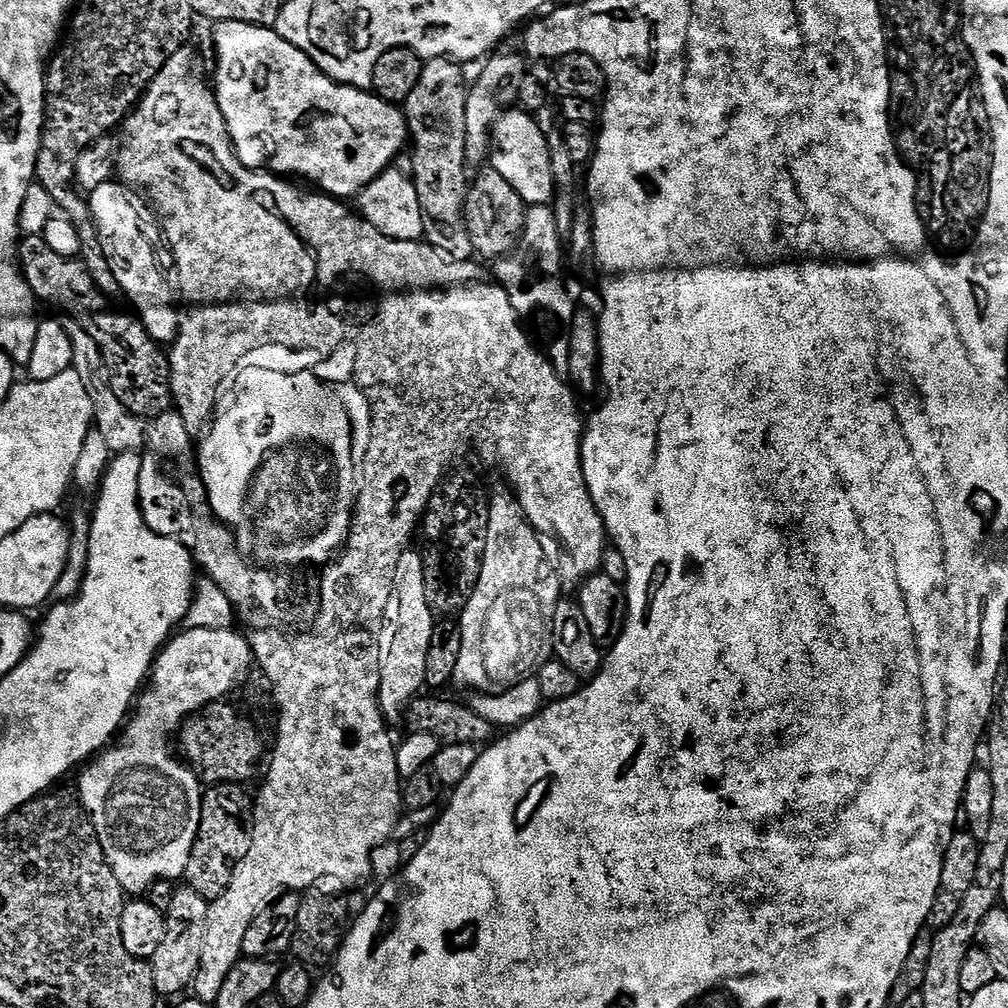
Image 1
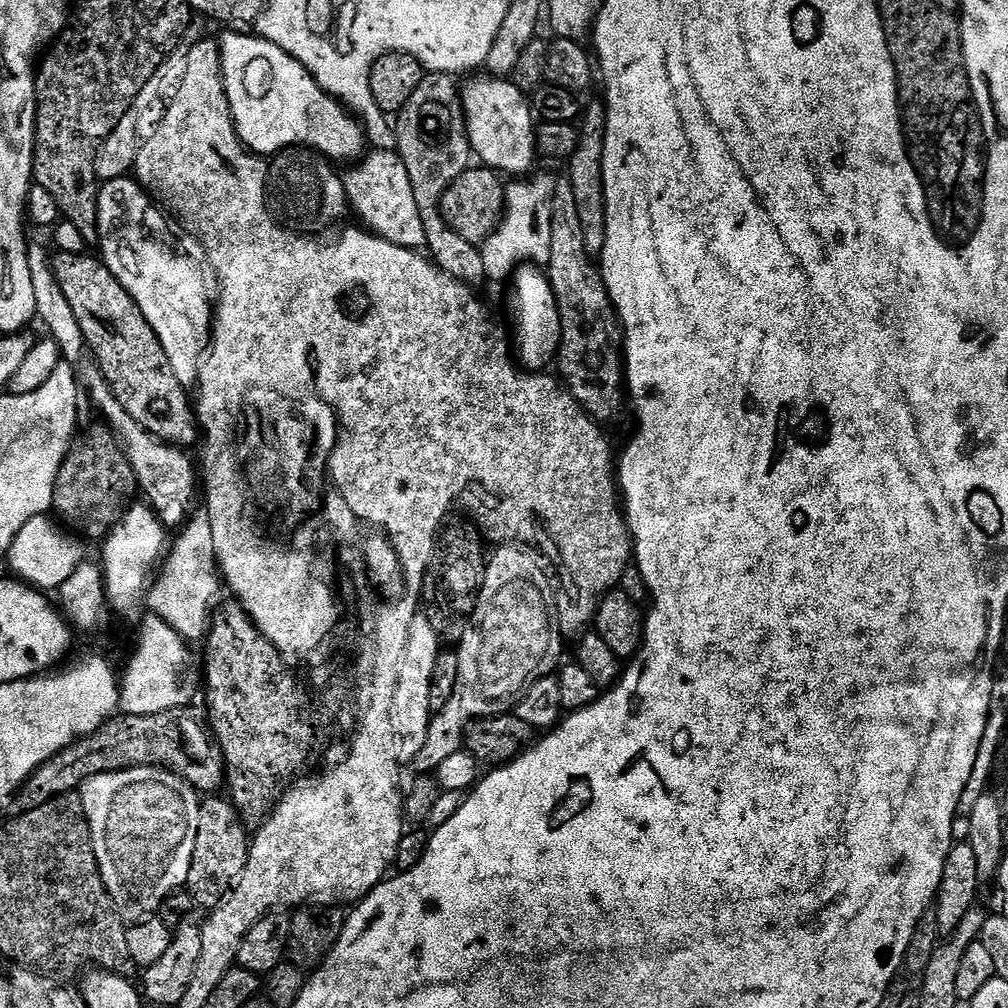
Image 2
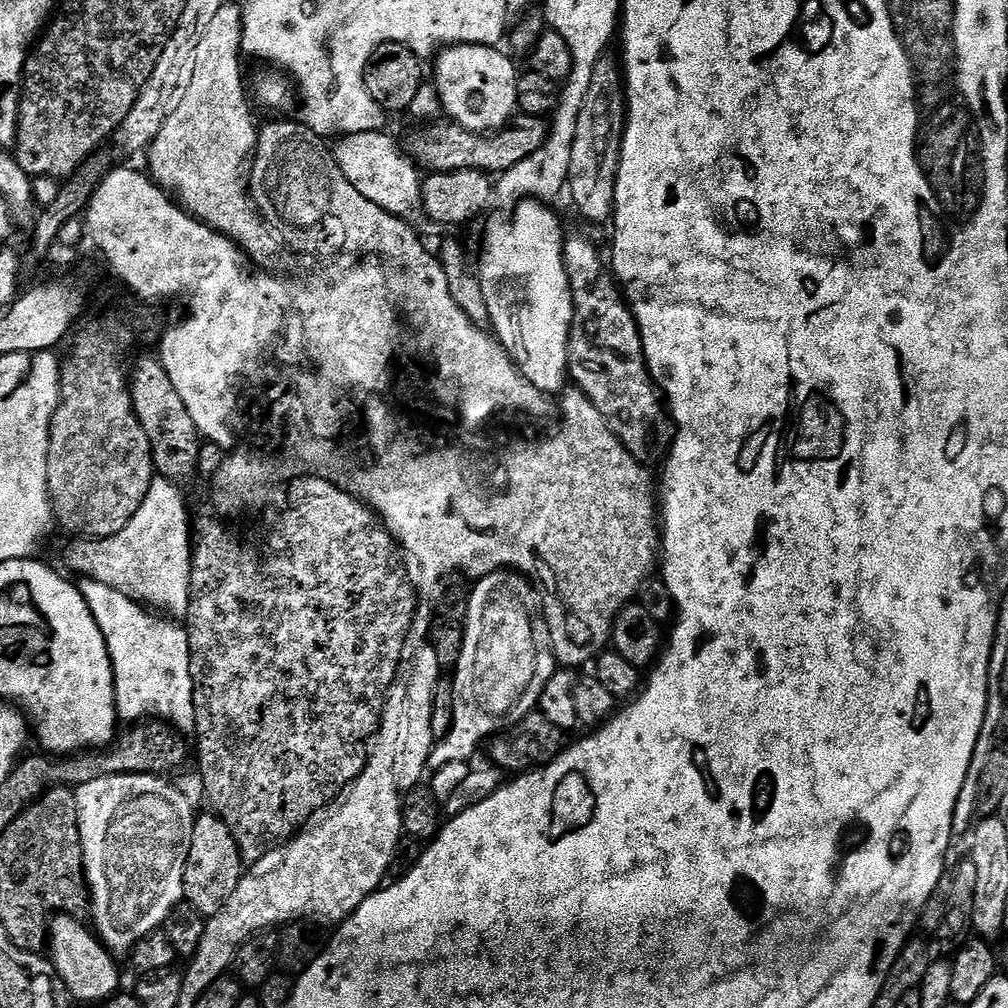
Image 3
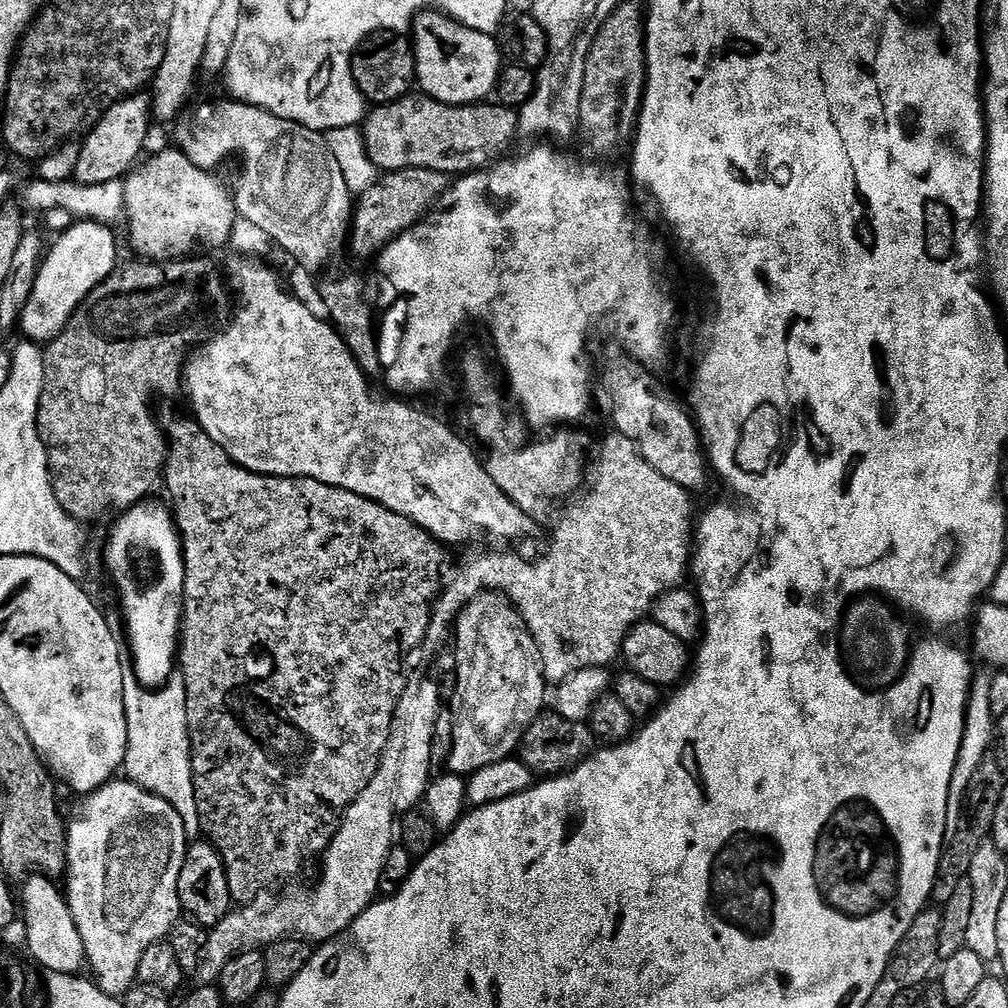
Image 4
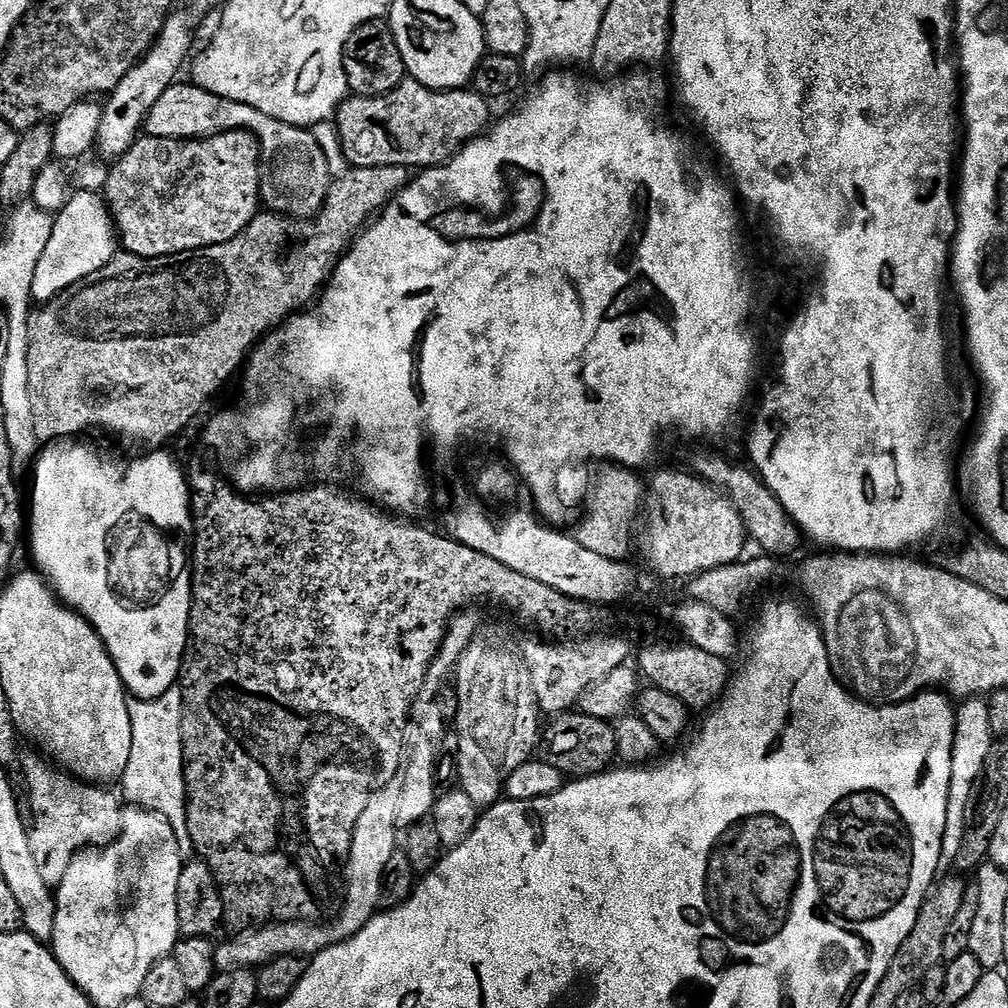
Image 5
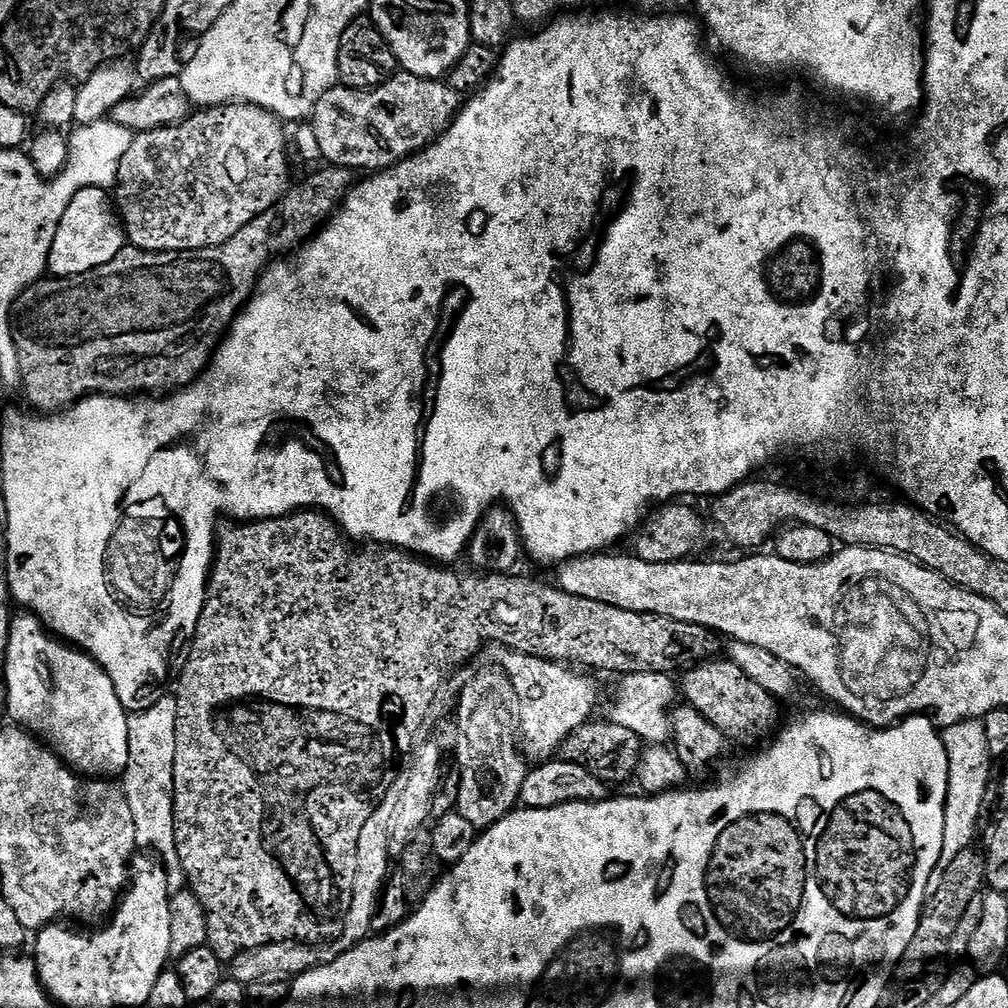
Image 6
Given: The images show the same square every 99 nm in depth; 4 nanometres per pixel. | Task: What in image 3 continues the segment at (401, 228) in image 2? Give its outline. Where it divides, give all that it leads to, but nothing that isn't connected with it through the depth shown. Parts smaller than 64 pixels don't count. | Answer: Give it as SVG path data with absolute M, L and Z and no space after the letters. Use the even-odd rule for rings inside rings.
M382 130L363 131L362 134L339 137L333 145L333 154L344 176L360 194L394 216L410 218L421 207L422 178L417 165L403 152L401 147L398 148L392 137L382 132Z

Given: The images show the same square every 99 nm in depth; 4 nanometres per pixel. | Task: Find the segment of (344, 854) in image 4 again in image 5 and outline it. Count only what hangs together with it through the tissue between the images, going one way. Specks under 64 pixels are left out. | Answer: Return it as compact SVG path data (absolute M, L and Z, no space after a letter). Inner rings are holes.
M402 772L397 773L386 787L376 792L375 797L372 797L369 805L358 818L358 825L352 835L352 845L348 851L346 887L343 889L342 903L335 917L336 924L328 924L332 922L272 922L267 926L256 926L251 930L241 931L233 935L236 936L233 940L226 941L224 945L221 943L217 947L217 969L250 968L256 970L279 956L303 957L304 952L308 952L307 954L321 952L330 946L341 944L343 940L349 940L362 930L362 926L366 926L366 922L370 922L373 916L377 915L380 908L382 870L386 870L386 863L390 862L390 854L398 851L398 844L396 844L398 829L395 826L394 805L402 790L404 777Z

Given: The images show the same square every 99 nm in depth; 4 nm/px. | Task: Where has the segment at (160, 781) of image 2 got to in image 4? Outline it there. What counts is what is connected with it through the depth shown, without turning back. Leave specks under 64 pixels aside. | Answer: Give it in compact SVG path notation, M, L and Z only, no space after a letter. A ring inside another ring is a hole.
M127 778L112 779L109 784L103 784L97 792L91 793L85 800L88 801L84 804L84 817L68 824L68 870L66 873L68 888L66 887L66 895L70 914L74 914L78 932L82 934L86 964L89 969L92 967L93 974L91 973L91 975L94 977L95 984L108 995L124 998L137 983L138 966L142 962L142 954L146 954L146 950L150 950L150 946L161 943L176 925L177 920L181 919L178 874L182 874L182 862L188 853L190 841L187 838L183 816L175 809L175 806L171 805L166 798L159 797L158 794L150 794L142 786L133 784Z

